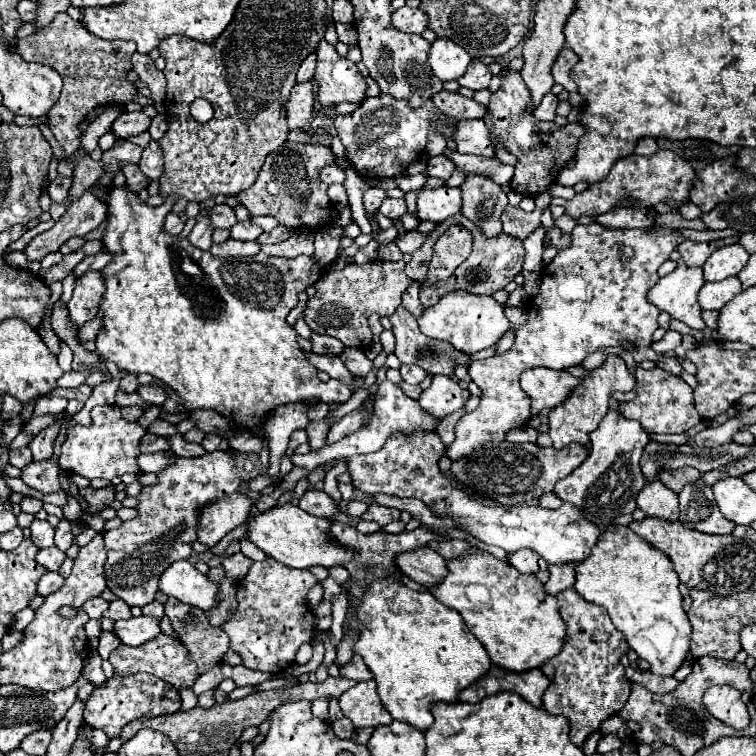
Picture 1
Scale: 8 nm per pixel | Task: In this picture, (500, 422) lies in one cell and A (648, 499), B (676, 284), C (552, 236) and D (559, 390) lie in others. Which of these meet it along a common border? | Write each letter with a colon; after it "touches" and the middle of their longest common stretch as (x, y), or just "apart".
A: apart
B: touches (647, 299)
C: touches (570, 244)
D: touches (526, 393)

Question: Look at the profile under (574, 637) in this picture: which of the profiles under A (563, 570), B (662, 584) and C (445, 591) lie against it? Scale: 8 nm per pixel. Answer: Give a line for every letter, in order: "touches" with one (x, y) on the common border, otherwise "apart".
A: touches (564, 589)
B: touches (606, 611)
C: touches (565, 633)

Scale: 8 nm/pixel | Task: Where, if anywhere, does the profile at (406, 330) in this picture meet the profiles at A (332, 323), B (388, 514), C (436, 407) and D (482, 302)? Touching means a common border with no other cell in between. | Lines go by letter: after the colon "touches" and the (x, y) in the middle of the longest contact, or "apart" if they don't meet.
A: touches (394, 310)
B: apart
C: touches (442, 374)
D: touches (440, 339)

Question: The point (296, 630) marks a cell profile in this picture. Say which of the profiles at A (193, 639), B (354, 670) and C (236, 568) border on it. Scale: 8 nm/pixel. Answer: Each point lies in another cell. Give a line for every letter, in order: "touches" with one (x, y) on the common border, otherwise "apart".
A: touches (226, 635)
B: apart
C: touches (246, 572)

